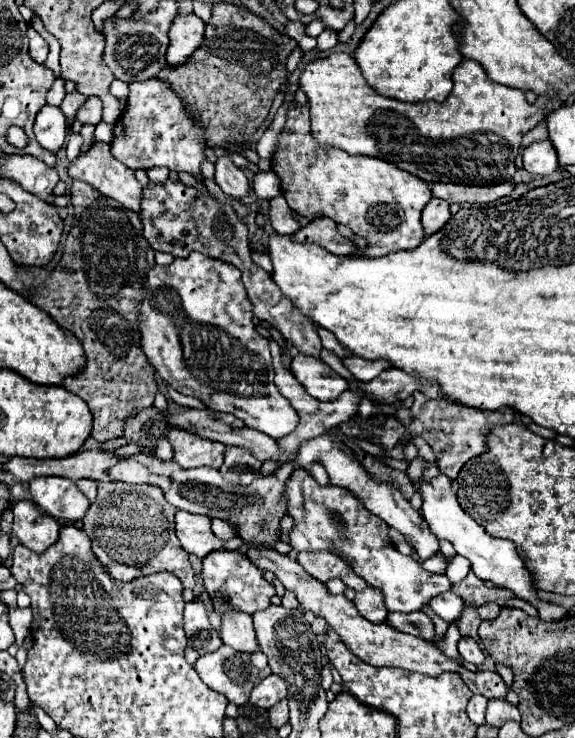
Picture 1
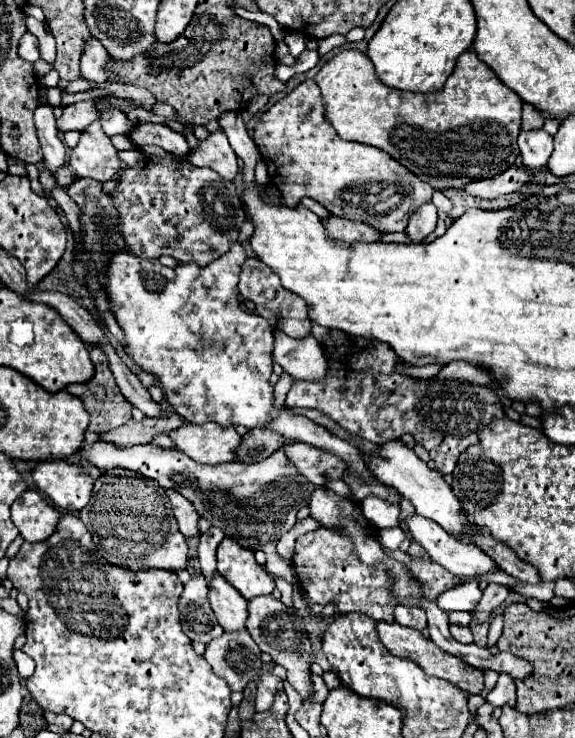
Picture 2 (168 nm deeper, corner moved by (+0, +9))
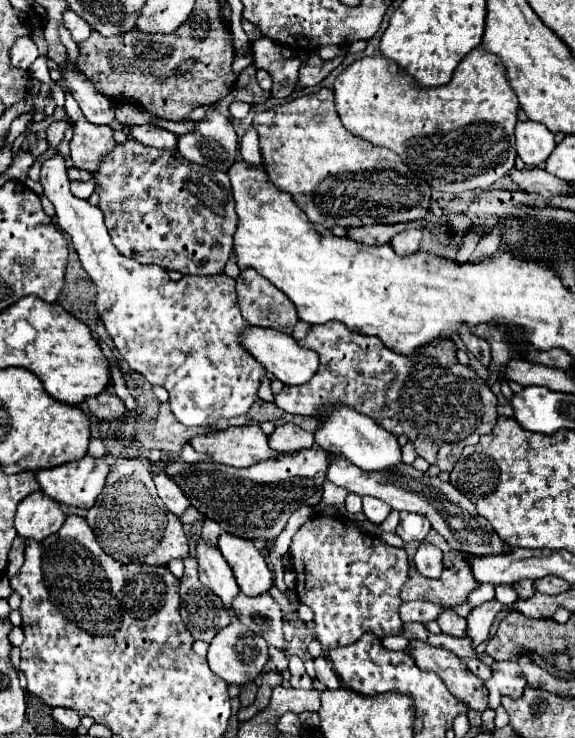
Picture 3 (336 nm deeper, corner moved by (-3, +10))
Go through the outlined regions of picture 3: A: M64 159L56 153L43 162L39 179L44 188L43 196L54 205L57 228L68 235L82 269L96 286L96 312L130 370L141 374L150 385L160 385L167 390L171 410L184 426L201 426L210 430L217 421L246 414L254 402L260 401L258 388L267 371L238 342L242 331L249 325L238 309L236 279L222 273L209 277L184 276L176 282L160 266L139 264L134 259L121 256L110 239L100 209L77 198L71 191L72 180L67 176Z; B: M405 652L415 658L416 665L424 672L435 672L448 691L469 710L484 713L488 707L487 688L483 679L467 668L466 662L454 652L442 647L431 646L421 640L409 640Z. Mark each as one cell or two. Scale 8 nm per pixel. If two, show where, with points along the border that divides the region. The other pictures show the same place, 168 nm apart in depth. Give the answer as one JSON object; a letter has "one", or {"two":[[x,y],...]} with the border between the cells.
{"A":"one","B":"one"}

